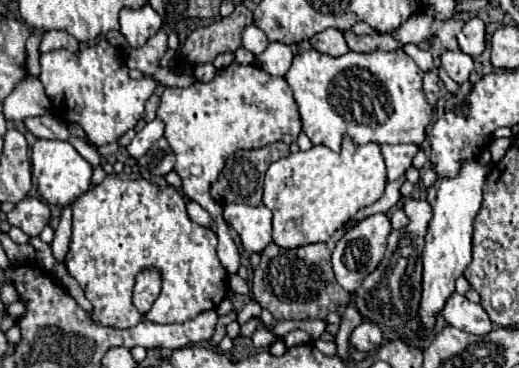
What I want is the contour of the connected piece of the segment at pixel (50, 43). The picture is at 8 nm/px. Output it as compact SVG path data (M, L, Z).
M47 31L43 35L43 41L41 41L39 51L41 53L47 53L47 51L53 51L53 49L67 49L67 51L73 51L75 53L79 49L79 43L67 31Z

